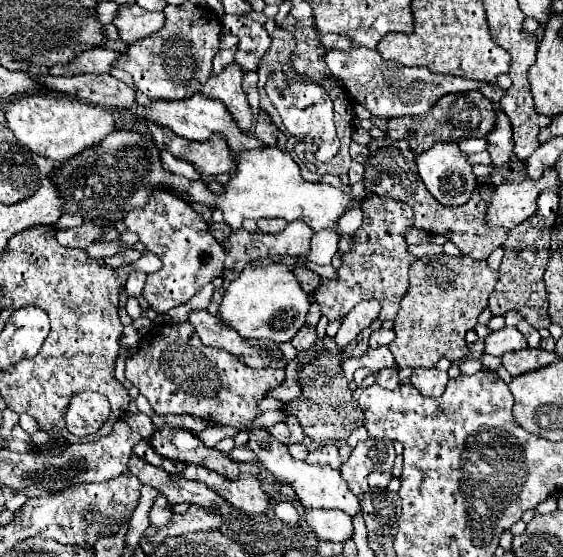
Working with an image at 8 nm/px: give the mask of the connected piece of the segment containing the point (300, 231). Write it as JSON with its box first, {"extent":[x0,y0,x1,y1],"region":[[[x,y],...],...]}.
{"extent":[222,222,312,282],"region":[[[290,222],[282,232],[278,234],[266,234],[266,232],[248,232],[244,228],[230,230],[226,242],[222,244],[226,252],[226,262],[224,262],[224,280],[232,282],[238,278],[238,274],[250,266],[254,260],[264,260],[264,258],[274,258],[274,256],[300,256],[310,250],[310,238],[312,230],[304,226],[302,222]]]}

